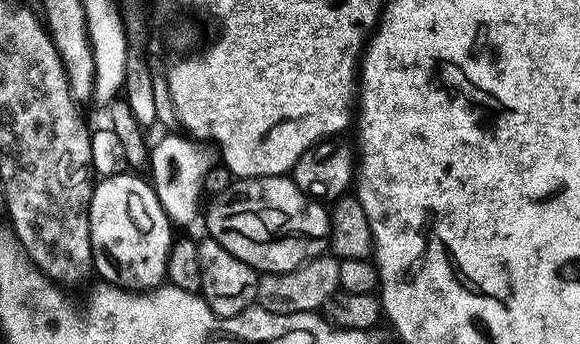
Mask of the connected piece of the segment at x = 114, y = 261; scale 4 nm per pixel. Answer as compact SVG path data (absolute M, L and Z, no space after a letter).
M125 174L101 179L92 189L90 202L91 267L100 275L101 281L125 290L159 288L165 283L168 275L168 255L174 239L174 225L162 210L151 183L147 179L139 180L136 176L139 175Z

